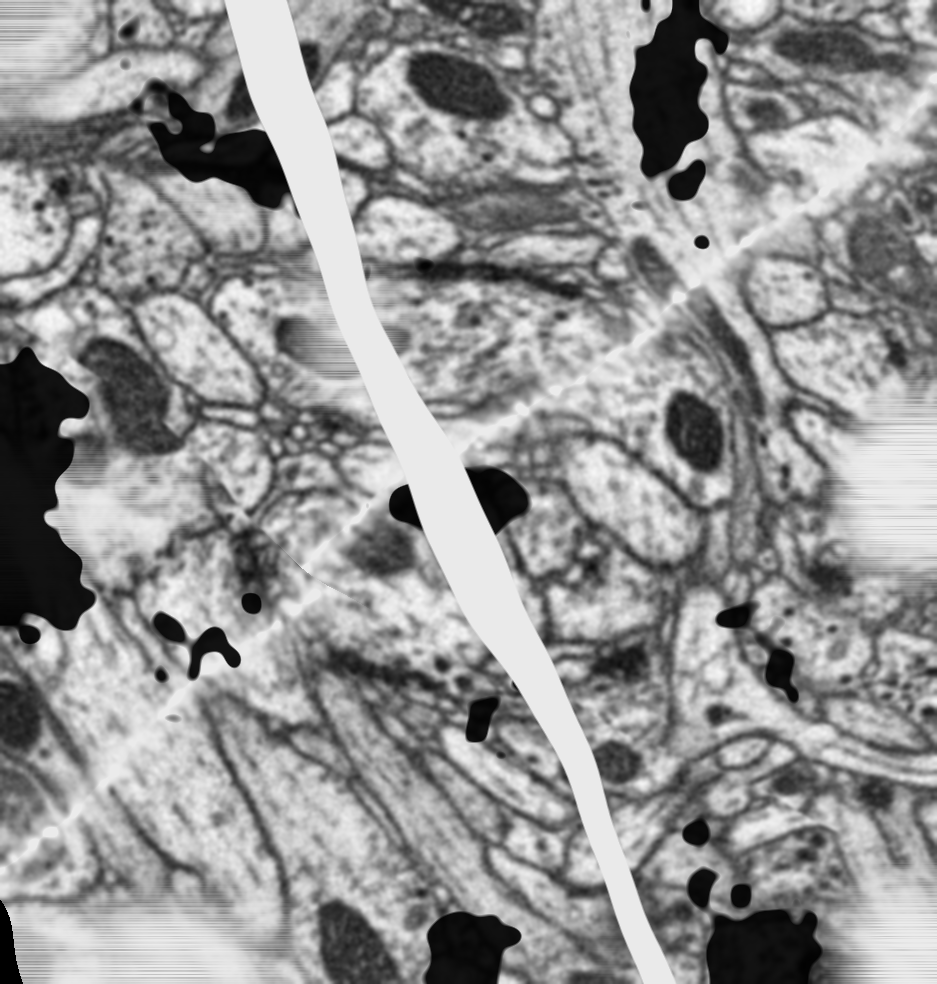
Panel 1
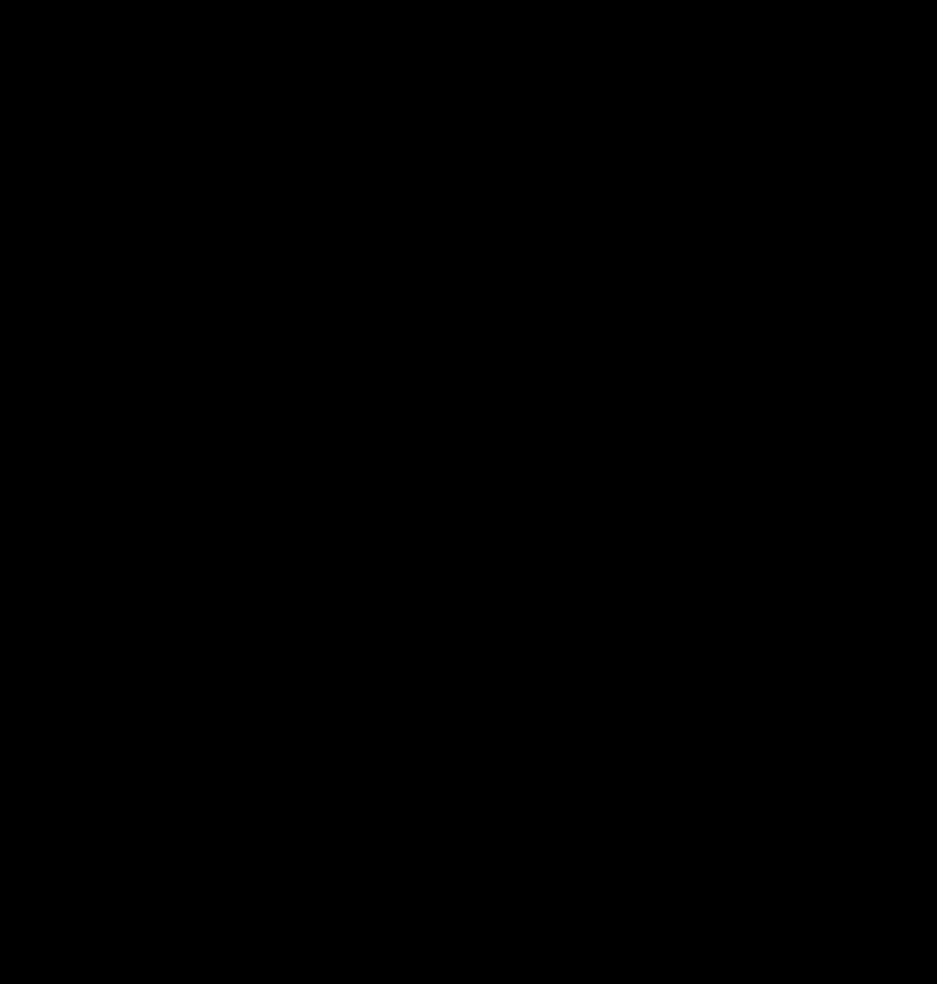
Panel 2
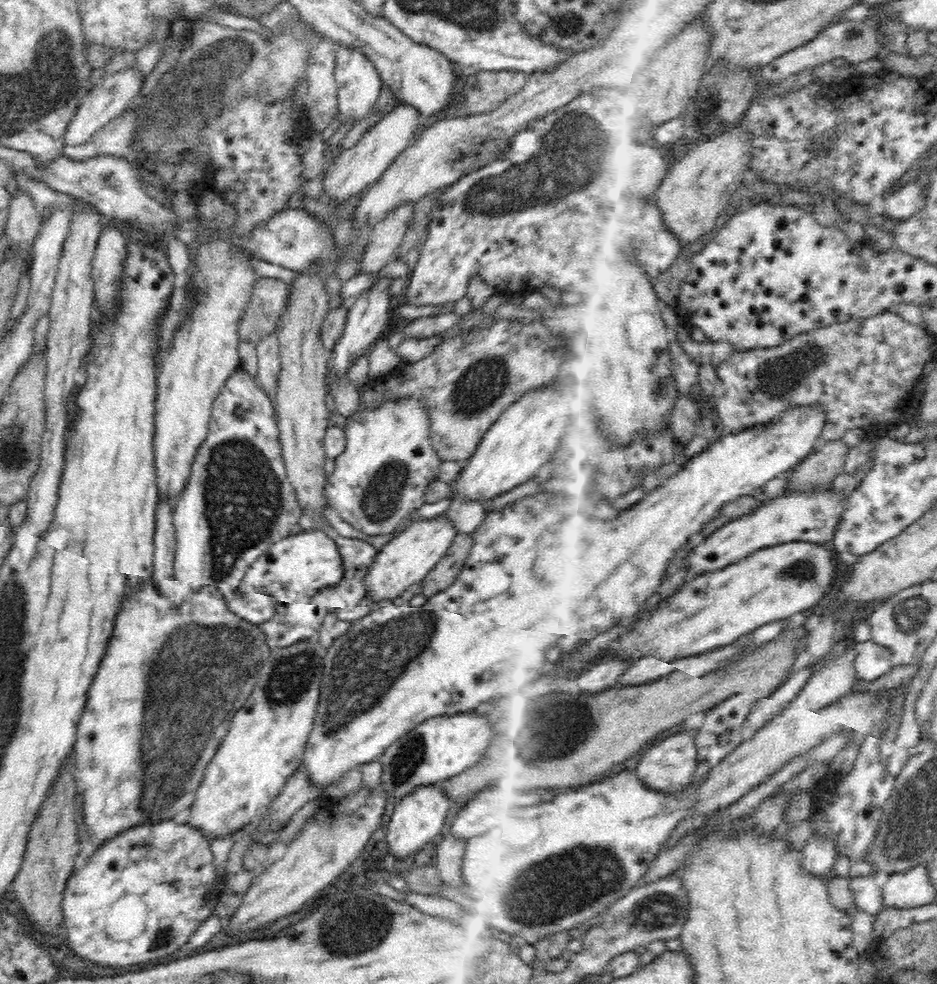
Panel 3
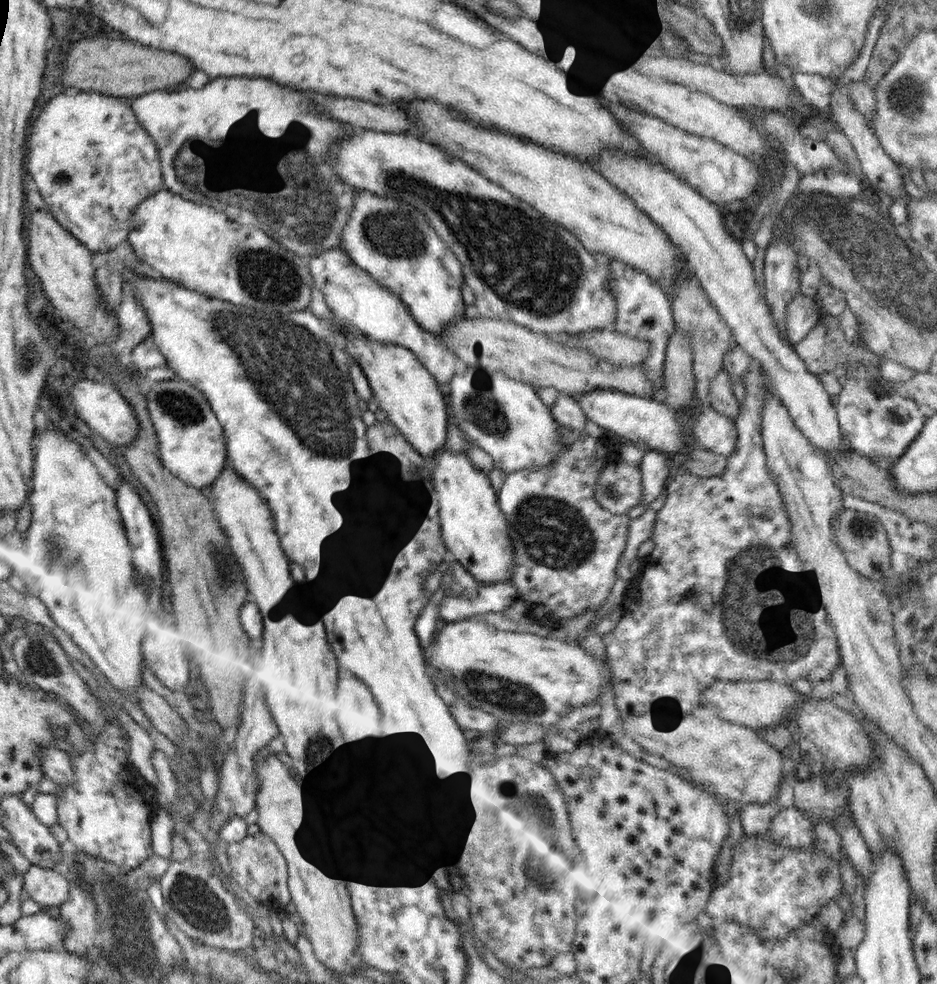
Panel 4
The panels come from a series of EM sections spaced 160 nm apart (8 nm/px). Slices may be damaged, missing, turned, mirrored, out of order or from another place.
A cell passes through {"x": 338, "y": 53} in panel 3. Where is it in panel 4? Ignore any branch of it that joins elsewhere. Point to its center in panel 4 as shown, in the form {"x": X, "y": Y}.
{"x": 880, "y": 426}

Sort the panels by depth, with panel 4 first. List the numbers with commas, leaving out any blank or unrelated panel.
4, 3, 1

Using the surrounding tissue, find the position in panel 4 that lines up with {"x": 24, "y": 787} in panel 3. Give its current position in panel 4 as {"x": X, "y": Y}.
{"x": 217, "y": 29}

